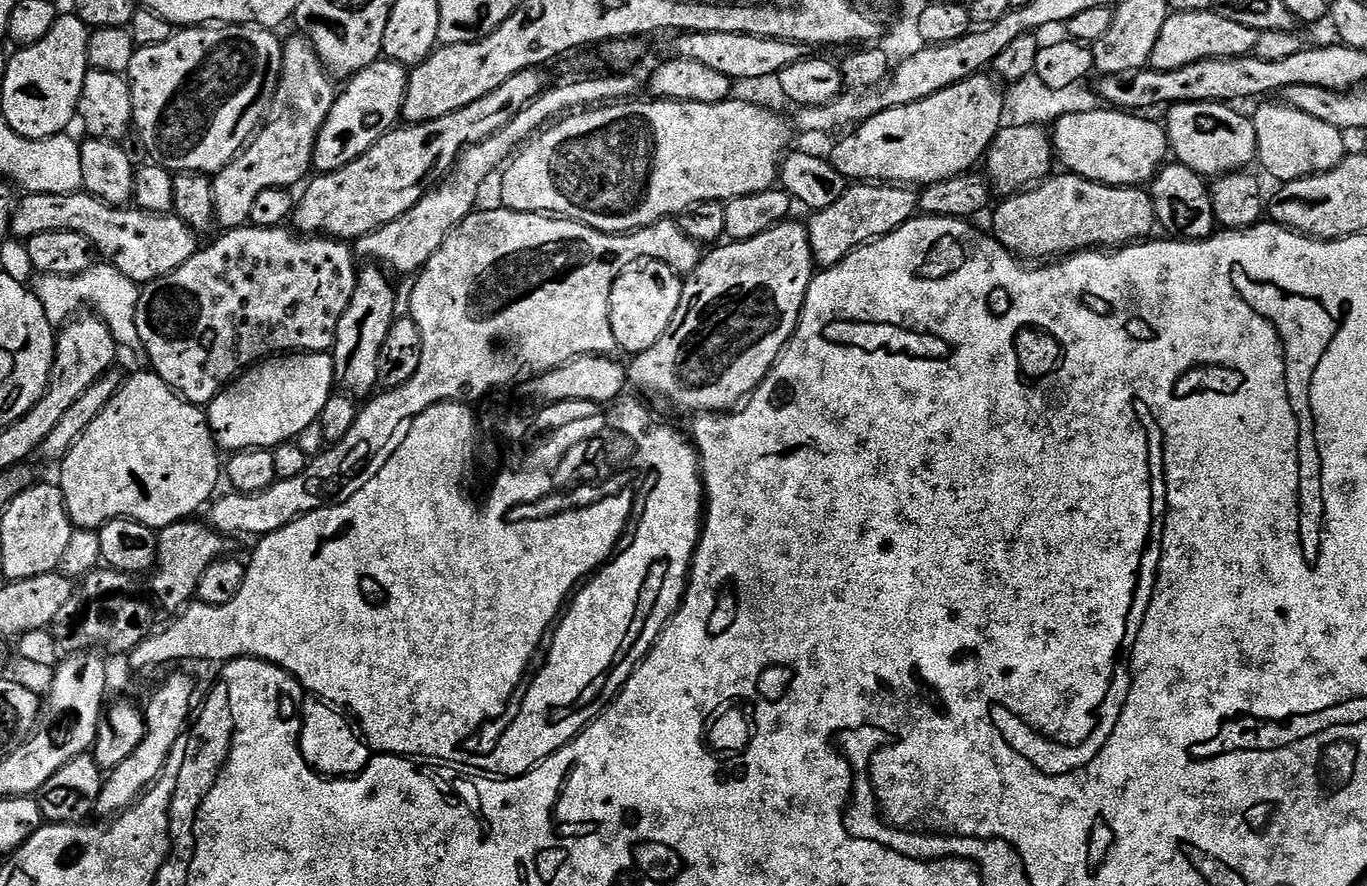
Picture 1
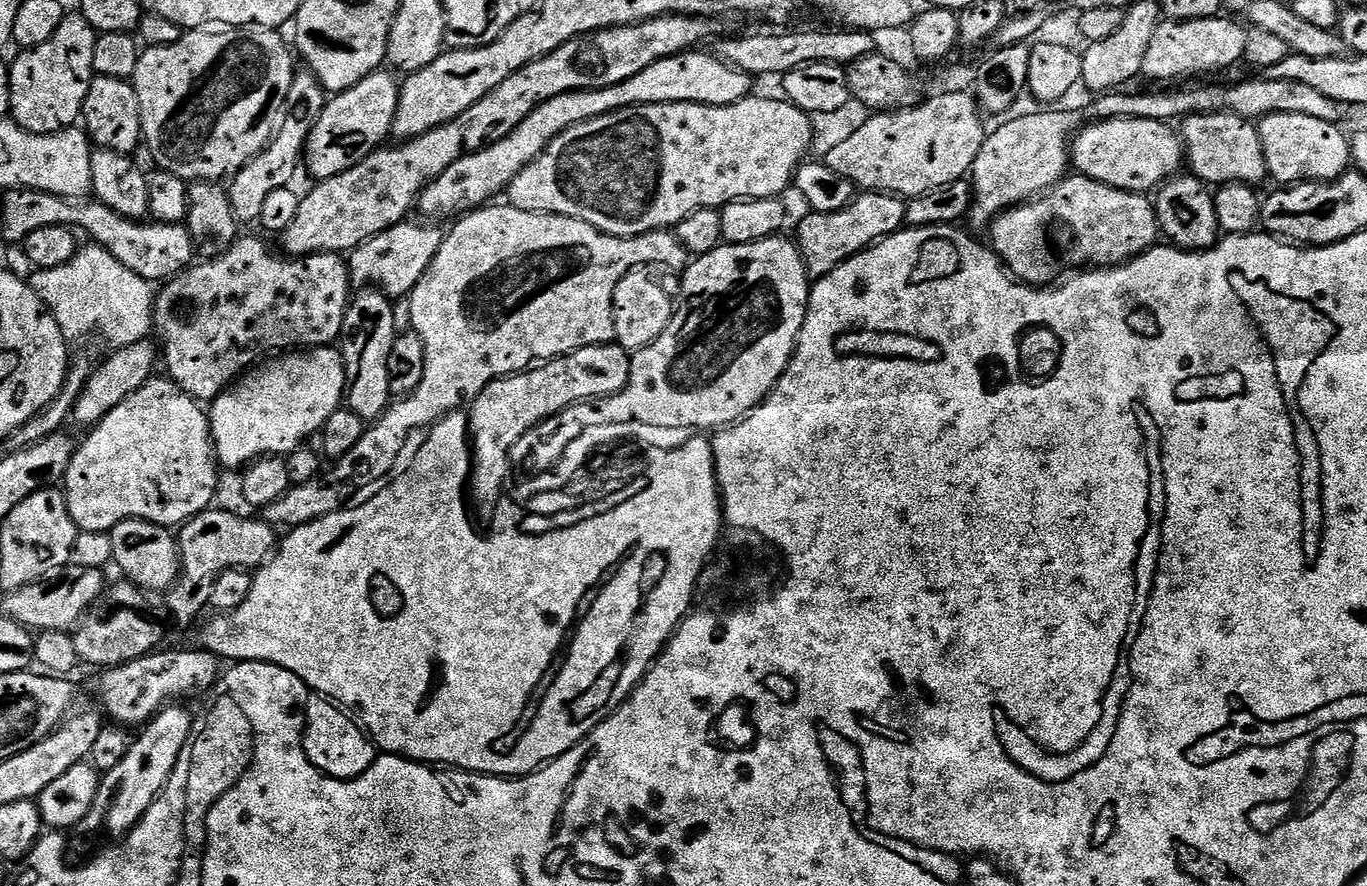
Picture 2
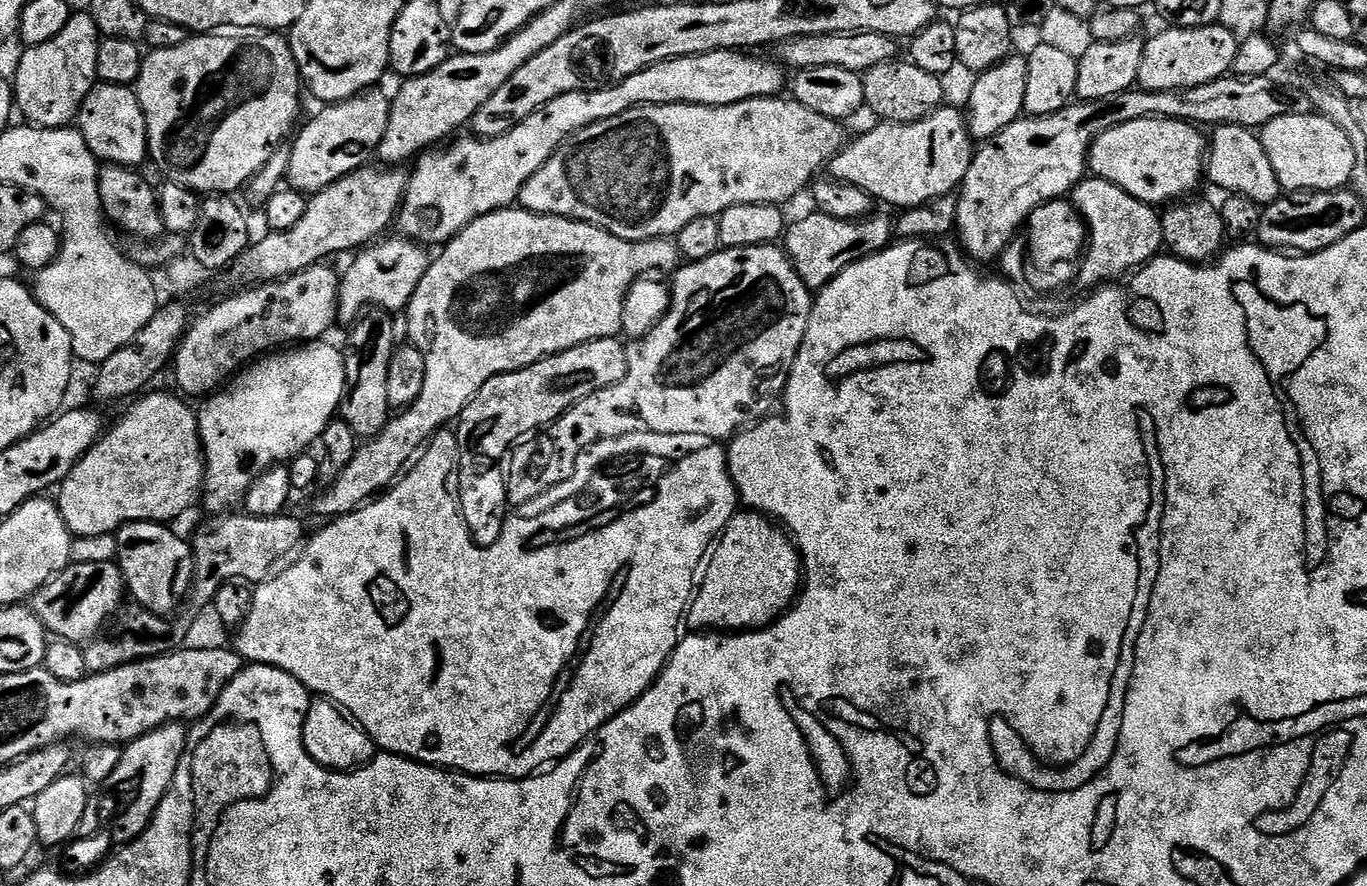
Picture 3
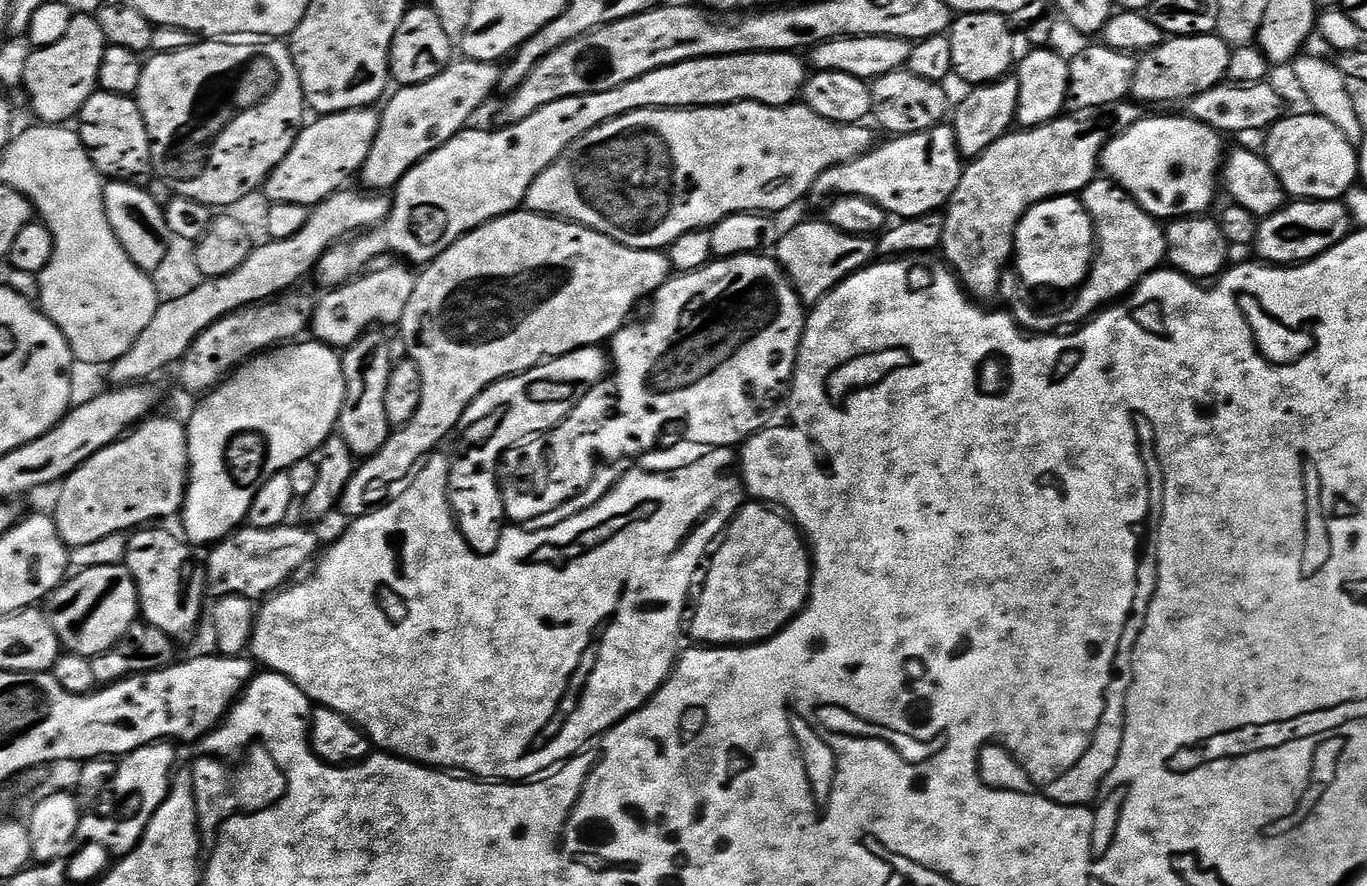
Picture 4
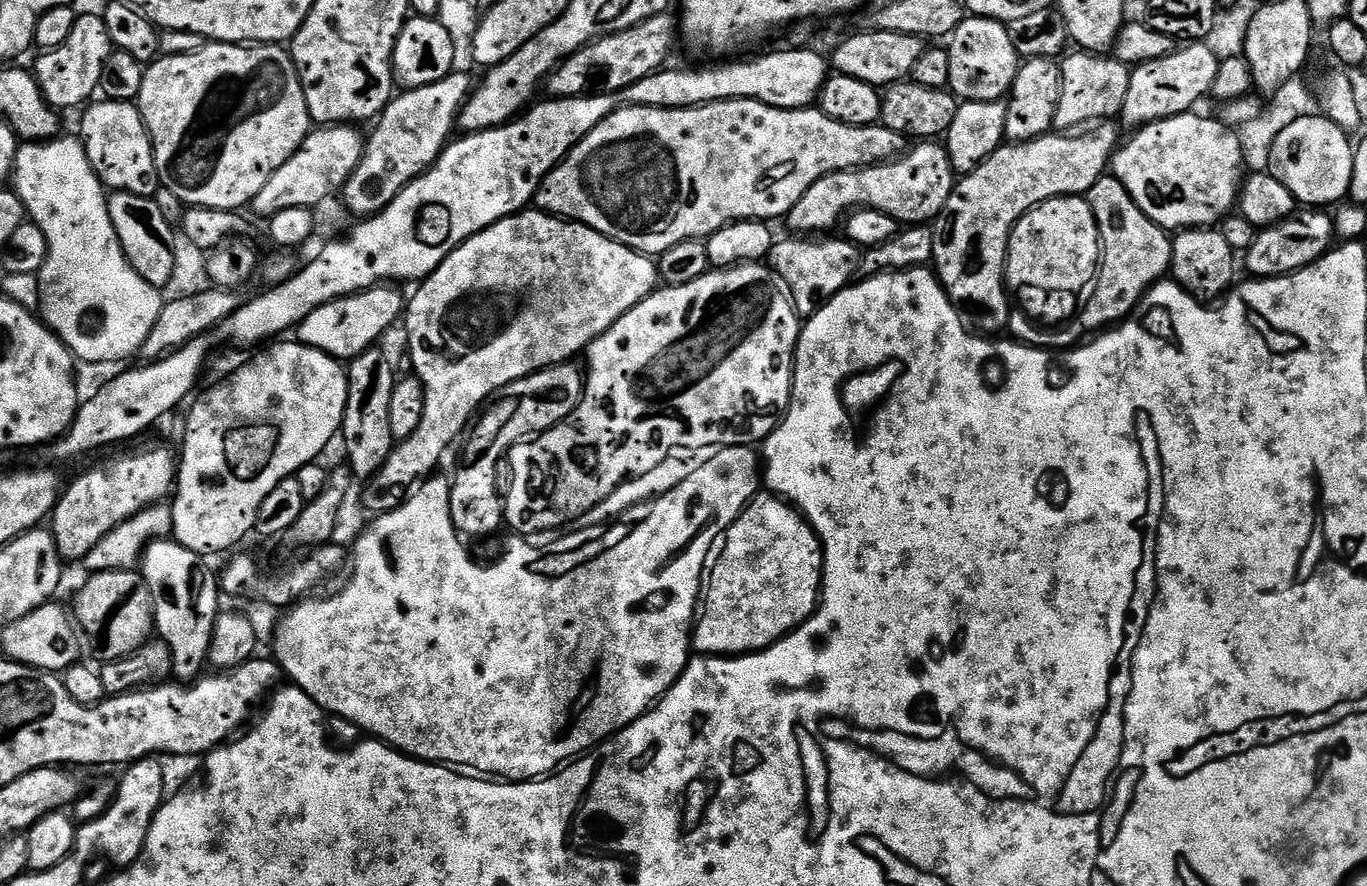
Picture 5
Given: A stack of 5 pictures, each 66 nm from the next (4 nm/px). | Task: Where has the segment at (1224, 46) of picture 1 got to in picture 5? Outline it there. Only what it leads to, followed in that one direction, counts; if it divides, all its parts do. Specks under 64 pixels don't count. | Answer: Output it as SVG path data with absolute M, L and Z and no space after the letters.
M1192 42L1162 58L1154 58L1154 62L1135 65L1131 69L1130 90L1126 90L1126 102L1119 114L1123 127L1139 130L1155 120L1193 111L1197 107L1195 104L1211 93L1220 62L1204 42Z

